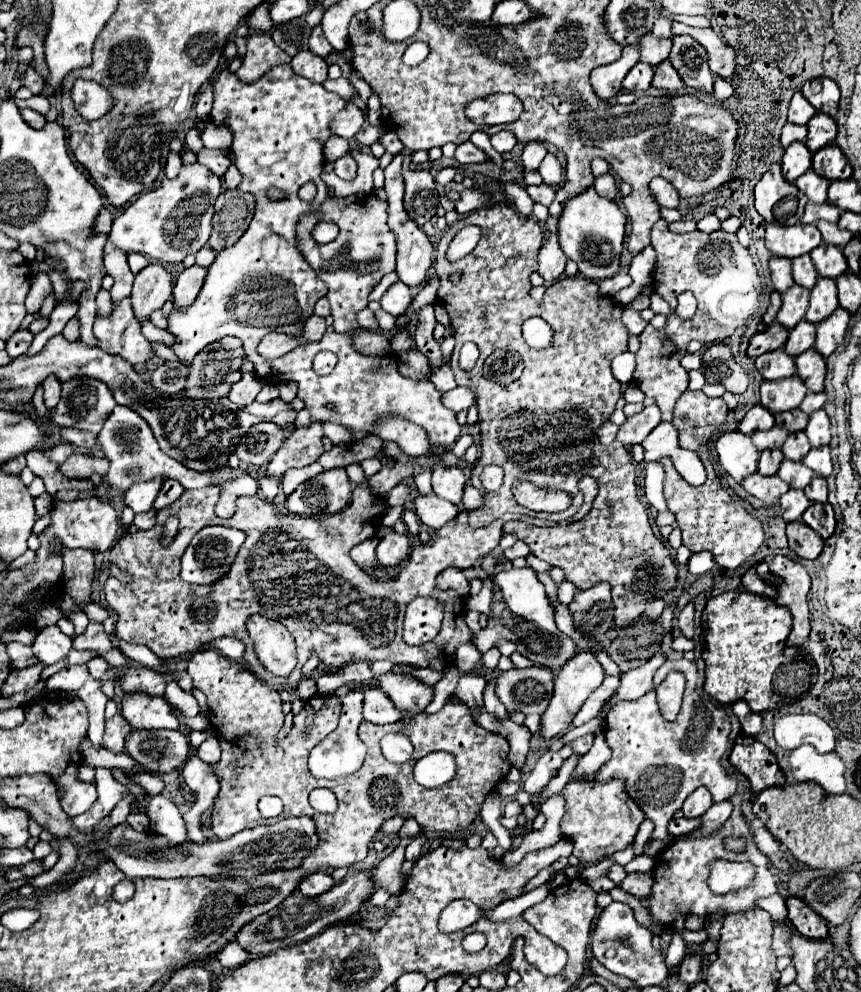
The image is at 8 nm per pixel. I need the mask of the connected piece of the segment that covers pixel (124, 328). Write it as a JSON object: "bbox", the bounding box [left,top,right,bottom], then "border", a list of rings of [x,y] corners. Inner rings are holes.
{"bbox":[94,298,152,364],"border":[[[130,298],[114,304],[108,316],[96,316],[94,336],[98,338],[98,344],[104,352],[118,354],[130,364],[142,364],[152,358],[152,344],[140,332]],[[134,358],[140,362],[134,362]]]}

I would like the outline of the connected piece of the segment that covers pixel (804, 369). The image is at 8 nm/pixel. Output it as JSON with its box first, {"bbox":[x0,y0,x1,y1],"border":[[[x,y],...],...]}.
{"bbox":[796,348,826,392],"border":[[[814,348],[796,356],[796,368],[798,368],[800,380],[804,380],[810,392],[824,392],[826,364],[824,364],[824,358]]]}

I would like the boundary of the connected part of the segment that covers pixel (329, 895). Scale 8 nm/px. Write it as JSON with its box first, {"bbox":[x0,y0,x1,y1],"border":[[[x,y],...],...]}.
{"bbox":[236,872,374,956],"border":[[[364,872],[346,876],[340,884],[336,884],[334,888],[330,888],[328,892],[324,892],[316,898],[308,898],[308,896],[302,896],[300,892],[294,892],[280,906],[254,918],[252,922],[244,924],[244,928],[236,934],[238,944],[254,956],[264,956],[264,954],[272,954],[280,948],[292,946],[296,942],[304,942],[304,940],[316,936],[318,932],[322,932],[326,926],[332,926],[338,920],[348,920],[352,914],[356,914],[360,910],[362,902],[372,892],[374,892],[372,876],[364,874]]]}

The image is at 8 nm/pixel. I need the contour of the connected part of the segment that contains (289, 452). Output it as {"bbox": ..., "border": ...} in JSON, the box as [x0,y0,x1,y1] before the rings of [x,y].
{"bbox":[266,424,324,480],"border":[[[310,424],[308,428],[296,428],[282,444],[280,452],[272,456],[266,466],[266,476],[282,480],[282,476],[292,468],[304,468],[316,462],[324,448],[322,448],[322,424]]]}

